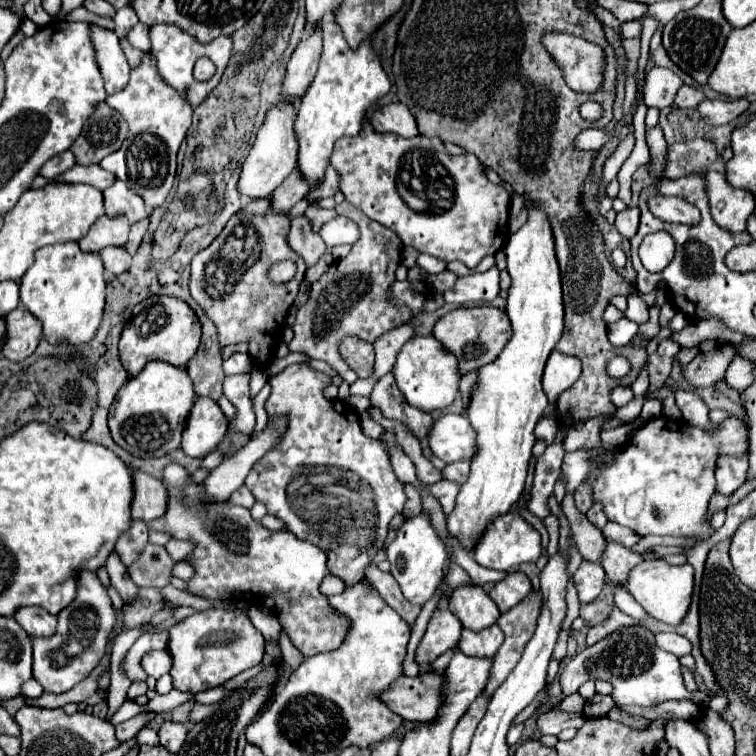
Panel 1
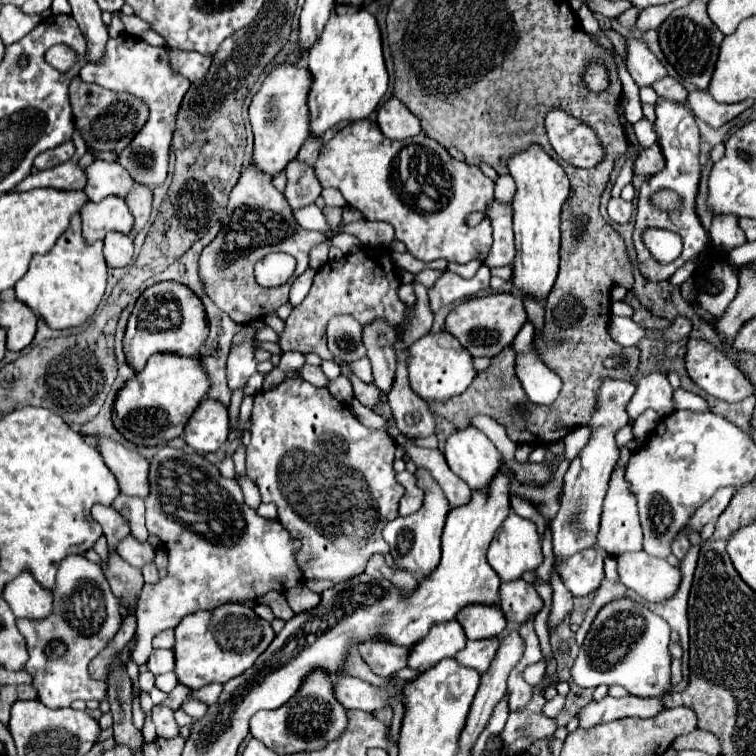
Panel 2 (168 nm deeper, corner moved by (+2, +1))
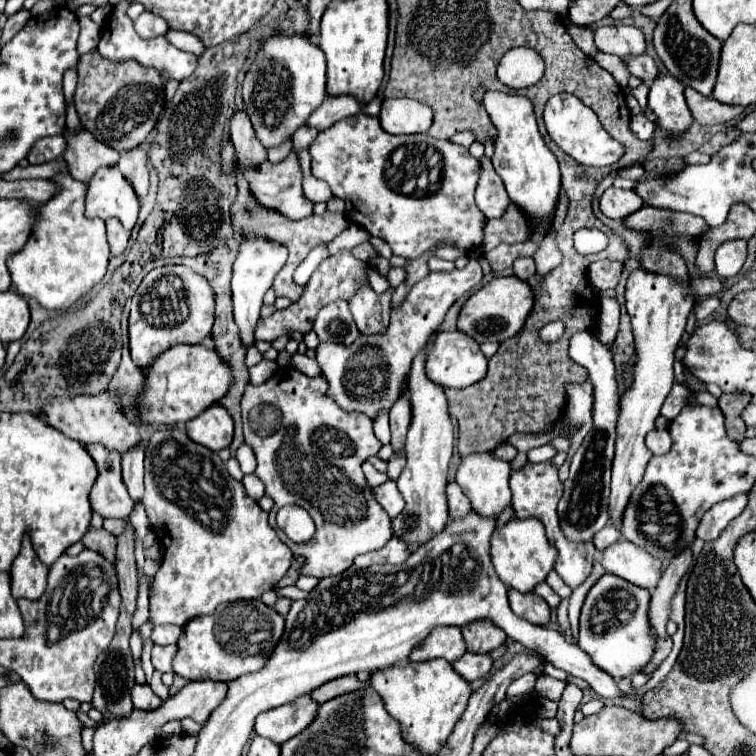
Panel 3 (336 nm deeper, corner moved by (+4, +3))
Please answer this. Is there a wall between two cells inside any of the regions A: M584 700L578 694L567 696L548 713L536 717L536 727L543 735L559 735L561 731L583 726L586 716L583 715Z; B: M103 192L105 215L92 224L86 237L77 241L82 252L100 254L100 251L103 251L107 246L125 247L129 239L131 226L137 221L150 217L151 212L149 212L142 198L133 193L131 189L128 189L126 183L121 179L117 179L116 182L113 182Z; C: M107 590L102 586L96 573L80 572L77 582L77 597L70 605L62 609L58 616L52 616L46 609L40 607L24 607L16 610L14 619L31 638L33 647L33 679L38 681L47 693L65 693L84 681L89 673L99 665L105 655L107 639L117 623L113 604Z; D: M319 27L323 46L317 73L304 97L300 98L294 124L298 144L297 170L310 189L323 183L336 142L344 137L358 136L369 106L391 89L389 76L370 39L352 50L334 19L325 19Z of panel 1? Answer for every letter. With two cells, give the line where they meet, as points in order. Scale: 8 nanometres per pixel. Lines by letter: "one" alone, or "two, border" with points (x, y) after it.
A: two, border (553, 710), (568, 712), (582, 714)
B: two, border (105, 215), (113, 217), (122, 215), (131, 225)
C: two, border (57, 616), (55, 631), (50, 636), (31, 638)
D: one

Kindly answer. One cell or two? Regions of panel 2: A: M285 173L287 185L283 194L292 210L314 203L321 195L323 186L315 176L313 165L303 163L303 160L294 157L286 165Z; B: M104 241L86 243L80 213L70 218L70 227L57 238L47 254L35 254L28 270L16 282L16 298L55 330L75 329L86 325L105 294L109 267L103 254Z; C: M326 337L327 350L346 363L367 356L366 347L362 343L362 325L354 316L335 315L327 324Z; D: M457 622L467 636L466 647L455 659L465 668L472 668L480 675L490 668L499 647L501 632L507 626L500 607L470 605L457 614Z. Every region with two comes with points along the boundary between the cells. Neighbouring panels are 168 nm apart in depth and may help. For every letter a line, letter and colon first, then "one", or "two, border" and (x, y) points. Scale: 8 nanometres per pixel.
A: one
B: one
C: one
D: two, border (496, 637), (481, 639), (467, 640)

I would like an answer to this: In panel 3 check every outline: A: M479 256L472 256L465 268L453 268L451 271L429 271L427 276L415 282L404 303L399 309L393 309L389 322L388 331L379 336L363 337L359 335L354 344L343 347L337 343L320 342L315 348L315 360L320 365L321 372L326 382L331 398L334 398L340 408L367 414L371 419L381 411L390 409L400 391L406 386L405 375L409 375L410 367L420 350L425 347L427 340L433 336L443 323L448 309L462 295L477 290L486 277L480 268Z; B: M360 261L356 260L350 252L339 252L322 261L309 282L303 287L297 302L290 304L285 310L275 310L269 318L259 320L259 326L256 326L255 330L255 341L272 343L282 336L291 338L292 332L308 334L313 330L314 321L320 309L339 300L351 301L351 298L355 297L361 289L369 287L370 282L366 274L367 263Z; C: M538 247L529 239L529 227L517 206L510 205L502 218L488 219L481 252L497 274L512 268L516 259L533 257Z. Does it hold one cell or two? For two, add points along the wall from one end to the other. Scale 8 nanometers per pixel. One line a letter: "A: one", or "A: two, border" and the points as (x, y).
A: one
B: one
C: two, border (529, 240), (510, 244), (500, 243), (482, 253)

